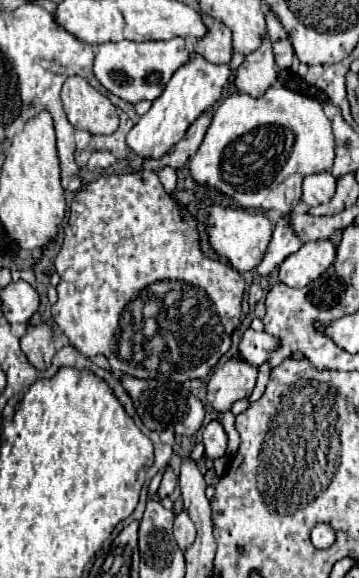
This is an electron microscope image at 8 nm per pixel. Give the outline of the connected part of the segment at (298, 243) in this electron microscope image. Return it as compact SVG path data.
M282 215L278 221L276 221L276 227L274 227L274 235L272 235L272 241L268 245L268 251L262 259L262 263L256 267L258 275L266 277L272 269L276 269L288 255L296 253L300 247L302 247L302 239L296 235L294 229L288 229L288 215Z

